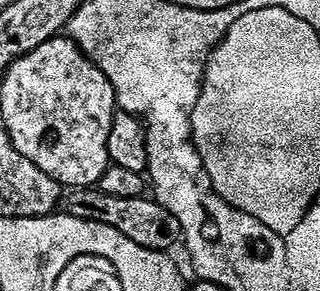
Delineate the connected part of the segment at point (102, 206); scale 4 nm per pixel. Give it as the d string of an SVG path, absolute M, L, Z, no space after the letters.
M71 187L61 198L62 212L80 217L86 221L100 221L109 227L117 227L125 239L133 239L133 243L141 243L141 247L170 250L170 245L179 245L183 228L173 215L173 211L165 211L161 203L150 195L120 199L117 195L105 195L98 187Z

